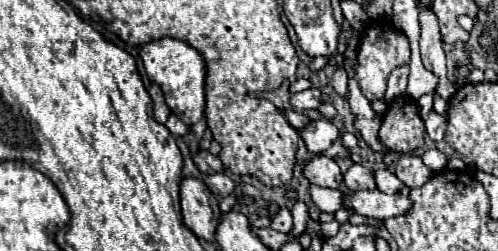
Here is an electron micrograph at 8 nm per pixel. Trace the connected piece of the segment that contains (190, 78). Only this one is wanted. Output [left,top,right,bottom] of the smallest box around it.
[140,39,204,125]

